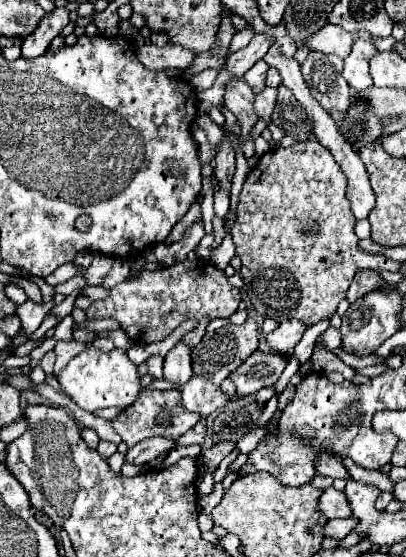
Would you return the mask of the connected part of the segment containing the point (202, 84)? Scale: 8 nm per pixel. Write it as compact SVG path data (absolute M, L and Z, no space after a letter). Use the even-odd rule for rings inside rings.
M216 69L203 70L191 79L190 85L197 92L206 90L213 85L213 82L215 82L218 73L219 71Z

